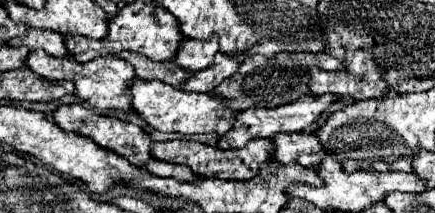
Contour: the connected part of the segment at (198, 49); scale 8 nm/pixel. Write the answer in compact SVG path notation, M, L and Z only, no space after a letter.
M211 35L211 39L207 39L207 41L183 39L181 51L177 53L175 63L189 71L201 71L201 69L207 69L209 63L213 63L213 55L217 51L219 51L217 35Z

